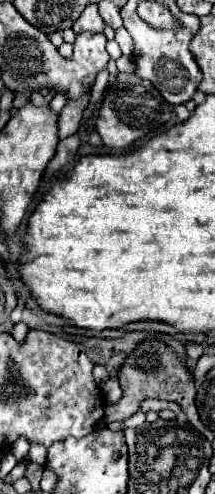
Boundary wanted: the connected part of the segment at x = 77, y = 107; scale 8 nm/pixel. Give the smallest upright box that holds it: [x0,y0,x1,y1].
[58,91,90,139]

